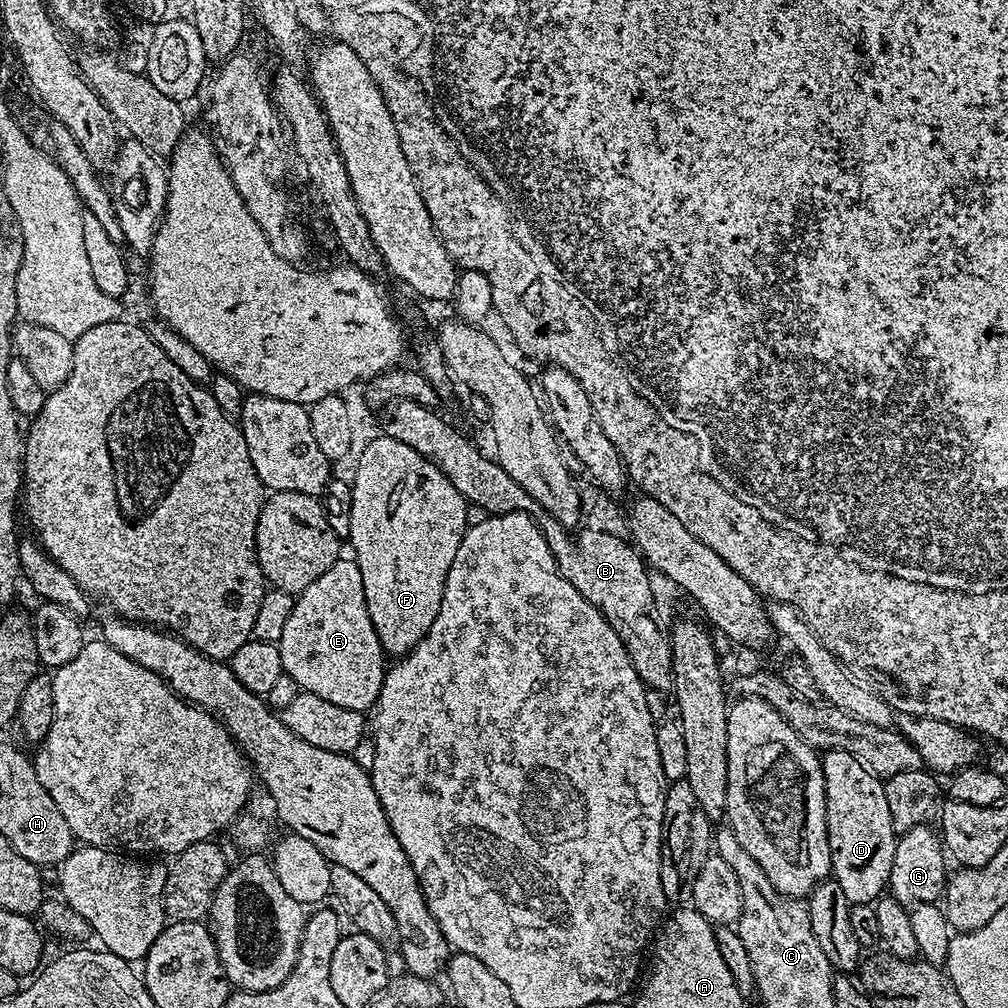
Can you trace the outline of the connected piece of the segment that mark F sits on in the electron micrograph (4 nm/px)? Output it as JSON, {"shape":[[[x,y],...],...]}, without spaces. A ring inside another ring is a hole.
{"shape":[[[380,434],[377,440],[372,440],[360,452],[360,461],[356,464],[356,473],[350,476],[352,493],[354,494],[354,506],[350,510],[350,534],[347,539],[352,543],[351,555],[356,561],[358,570],[362,570],[362,590],[366,594],[366,606],[370,610],[370,622],[374,622],[374,630],[382,642],[385,653],[393,657],[403,658],[414,650],[422,642],[422,638],[434,626],[434,618],[438,618],[438,606],[442,606],[442,594],[444,593],[444,583],[446,574],[450,574],[450,566],[454,566],[454,554],[458,554],[458,546],[462,542],[464,533],[468,531],[468,501],[454,490],[450,478],[442,474],[442,470],[434,463],[428,460],[418,450],[410,450],[406,442],[398,442],[394,438]]]}

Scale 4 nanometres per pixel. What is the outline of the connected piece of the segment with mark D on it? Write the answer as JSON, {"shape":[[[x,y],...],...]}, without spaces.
{"shape":[[[842,750],[823,753],[826,790],[826,830],[830,842],[831,879],[842,886],[846,898],[854,904],[871,904],[888,887],[890,866],[898,833],[890,818],[884,781],[875,776],[857,756]]]}

